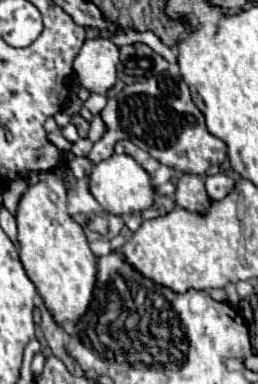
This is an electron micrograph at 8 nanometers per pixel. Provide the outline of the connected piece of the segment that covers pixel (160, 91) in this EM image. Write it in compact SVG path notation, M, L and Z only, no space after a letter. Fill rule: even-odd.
M164 72L146 82L124 86L120 94L108 98L108 104L100 114L108 132L94 144L92 156L88 154L94 164L106 160L118 140L134 142L162 164L182 173L205 176L211 166L221 164L226 158L226 144L206 130L204 116L192 102L190 90L180 78L180 72ZM164 148L168 150L164 152Z

